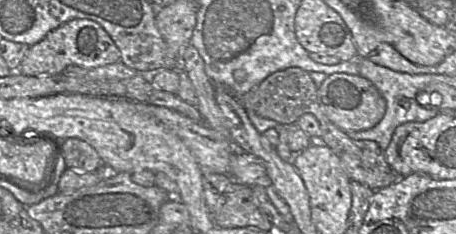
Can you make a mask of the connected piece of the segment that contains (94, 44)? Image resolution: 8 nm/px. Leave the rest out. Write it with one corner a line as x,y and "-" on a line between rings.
73,19
50,31
41,41
29,46
18,72
26,76
62,74
68,66
93,69
120,62
120,51
98,23

